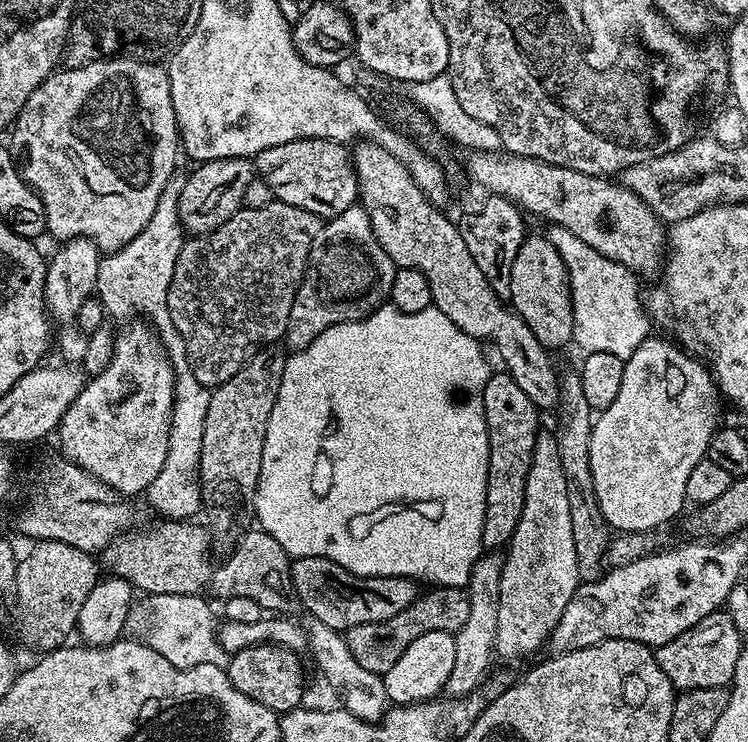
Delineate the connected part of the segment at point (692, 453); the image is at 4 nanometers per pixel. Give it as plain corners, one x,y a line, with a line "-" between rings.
649,335
634,354
625,360
618,398
603,408
592,425
590,474
594,482
594,494
602,518
609,529
616,532
663,529
667,520
674,519
686,508
686,481
690,478
690,470
694,470
694,466
707,457
710,438
722,424
722,397
709,365
703,359
695,360
691,351
671,339
660,336

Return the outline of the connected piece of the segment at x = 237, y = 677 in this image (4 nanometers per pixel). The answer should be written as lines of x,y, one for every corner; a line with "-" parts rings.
252,644
246,650
231,653
231,660
226,669
234,690
242,690
246,698
262,702
277,714
292,712
301,707
304,700
304,664
295,651
278,644

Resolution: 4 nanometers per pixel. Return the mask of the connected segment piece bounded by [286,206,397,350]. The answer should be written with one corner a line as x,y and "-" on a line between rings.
363,206
347,208
340,216
331,217
314,238
294,306
290,306
287,347
305,348
322,330
369,316
381,307
383,296
384,299
391,297
396,270
390,254
382,250

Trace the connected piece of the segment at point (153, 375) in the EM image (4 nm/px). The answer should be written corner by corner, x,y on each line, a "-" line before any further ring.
143,323
140,324
132,324
115,333
115,352
109,365
85,383
78,398
74,398
66,414
62,414
58,429
63,459
106,482
118,494
143,493
148,489
166,462
170,438
176,375
163,344

